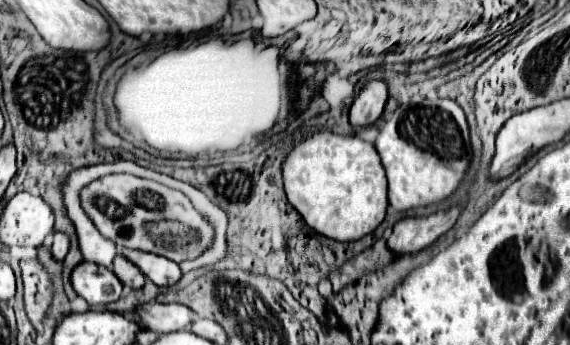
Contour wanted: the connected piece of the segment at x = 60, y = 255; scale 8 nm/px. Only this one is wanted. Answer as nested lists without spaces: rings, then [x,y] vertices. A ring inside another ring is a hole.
[[[56,232],[50,252],[52,252],[54,260],[64,260],[64,256],[66,256],[66,252],[68,252],[68,236],[64,236],[62,232]]]

